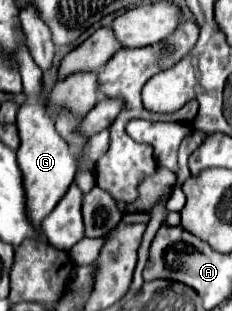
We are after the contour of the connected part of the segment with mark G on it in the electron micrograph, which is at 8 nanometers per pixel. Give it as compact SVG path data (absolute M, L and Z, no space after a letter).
M28 48L18 52L18 72L22 76L26 104L20 106L16 126L20 132L20 148L18 148L18 168L22 172L22 184L26 184L26 208L30 208L30 220L40 224L58 200L66 194L70 182L76 174L76 160L74 154L68 154L66 140L54 130L54 120L46 110L44 100L40 100L40 68L34 64Z

